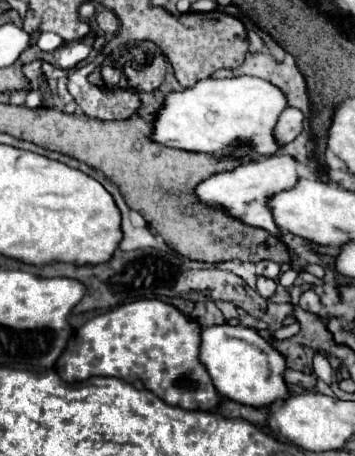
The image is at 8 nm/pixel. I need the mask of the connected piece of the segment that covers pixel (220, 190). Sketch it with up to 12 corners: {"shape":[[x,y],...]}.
{"shape":[[270,155],[220,171],[196,199],[282,239],[266,195],[294,187],[296,161]]}

